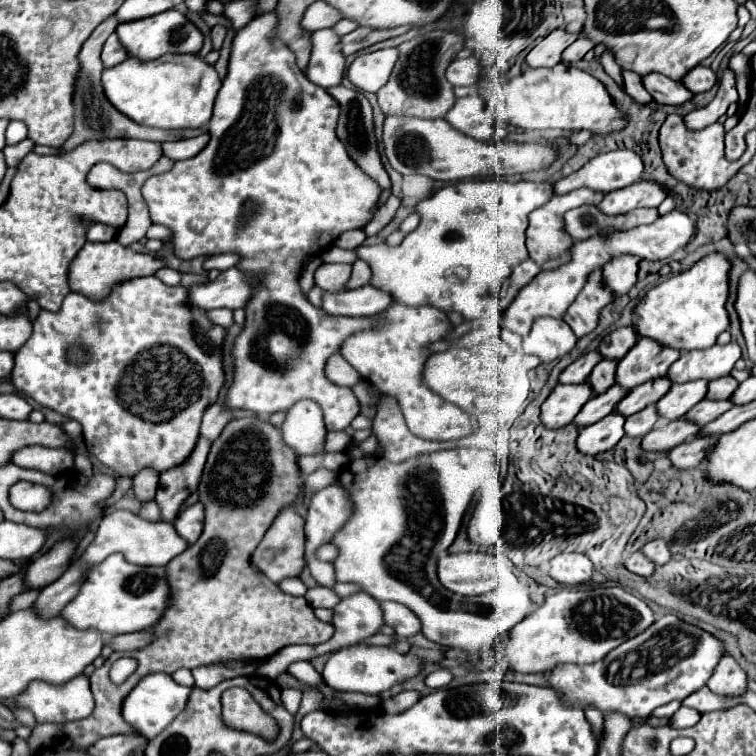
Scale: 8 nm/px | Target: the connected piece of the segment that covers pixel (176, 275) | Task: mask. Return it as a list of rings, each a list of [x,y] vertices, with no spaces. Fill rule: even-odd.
[[[169,267],[159,269],[155,275],[157,275],[163,283],[167,283],[167,285],[179,285],[179,279],[181,279],[181,273],[175,271],[175,269],[169,269]]]

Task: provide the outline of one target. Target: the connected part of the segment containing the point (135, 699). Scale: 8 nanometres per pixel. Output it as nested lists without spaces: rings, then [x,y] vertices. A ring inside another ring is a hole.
[[[151,673],[137,683],[137,687],[133,689],[131,695],[127,695],[127,699],[123,703],[123,719],[127,719],[131,725],[135,725],[135,729],[141,731],[147,739],[153,739],[155,735],[159,735],[159,731],[163,731],[163,727],[167,727],[167,723],[171,723],[171,719],[175,719],[175,715],[179,715],[183,711],[187,699],[189,699],[189,693],[191,693],[191,689],[175,683],[171,675]]]

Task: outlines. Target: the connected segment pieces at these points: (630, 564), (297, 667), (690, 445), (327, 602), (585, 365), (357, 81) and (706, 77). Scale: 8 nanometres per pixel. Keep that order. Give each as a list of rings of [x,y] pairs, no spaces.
[[[633,553],[627,561],[625,561],[625,567],[631,571],[631,573],[637,573],[637,575],[641,575],[641,577],[649,577],[653,571],[655,571],[655,565],[649,561],[649,559],[645,559],[645,555],[643,553]]]
[[[295,661],[287,667],[287,673],[295,675],[299,681],[307,683],[307,685],[319,685],[323,683],[321,675],[315,671],[315,667],[309,663],[309,661]]]
[[[693,437],[687,443],[681,443],[679,447],[673,447],[667,457],[675,469],[691,469],[691,467],[701,467],[703,461],[707,459],[707,451],[711,451],[711,445],[715,445],[717,437],[703,439],[703,437]]]
[[[327,587],[309,589],[305,593],[305,599],[311,603],[311,607],[327,607],[327,609],[333,609],[335,603],[339,603],[339,597]]]
[[[589,351],[587,355],[581,355],[577,361],[573,361],[573,363],[559,375],[559,383],[577,385],[577,383],[587,381],[591,369],[593,369],[599,361],[601,361],[601,357],[599,357],[597,351]]]
[[[383,49],[383,51],[359,55],[349,65],[347,77],[355,87],[377,93],[389,81],[389,75],[391,75],[397,59],[399,59],[397,49]]]
[[[695,67],[695,69],[691,69],[683,79],[683,85],[687,87],[687,89],[691,89],[693,93],[703,93],[703,91],[709,91],[713,85],[715,85],[715,81],[717,81],[717,75],[709,69],[709,67]]]

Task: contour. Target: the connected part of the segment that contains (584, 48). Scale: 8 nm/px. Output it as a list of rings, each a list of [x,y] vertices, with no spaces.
[[[579,35],[579,39],[577,41],[573,41],[565,51],[563,51],[563,55],[561,55],[561,61],[567,61],[567,63],[575,63],[575,61],[579,61],[579,59],[583,59],[583,55],[589,51],[593,47],[593,43],[587,39],[587,37],[583,37],[583,35]]]

